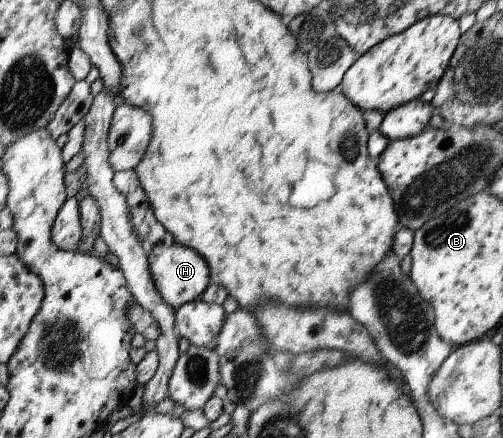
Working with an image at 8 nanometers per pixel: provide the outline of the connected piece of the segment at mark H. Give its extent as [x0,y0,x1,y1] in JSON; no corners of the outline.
[148,240,212,311]

